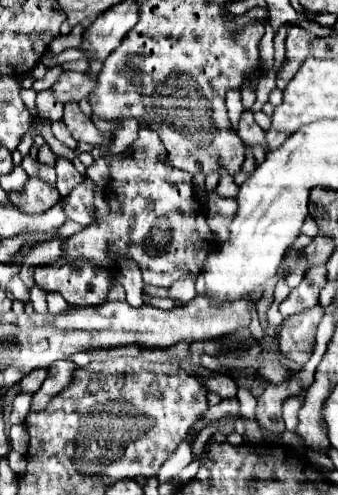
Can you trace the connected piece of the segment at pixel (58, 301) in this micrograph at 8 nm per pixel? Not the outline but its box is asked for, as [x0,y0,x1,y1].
[47,292,68,315]

